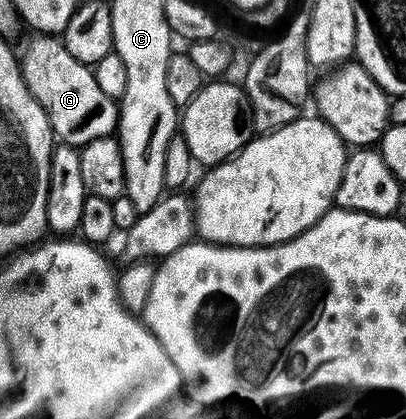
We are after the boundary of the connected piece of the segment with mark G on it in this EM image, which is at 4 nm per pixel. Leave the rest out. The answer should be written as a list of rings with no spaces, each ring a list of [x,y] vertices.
[[[35,34],[30,38],[32,40],[23,48],[23,56],[21,52],[23,80],[33,94],[33,98],[45,110],[51,123],[52,133],[62,143],[72,146],[82,146],[97,138],[112,135],[119,126],[119,106],[116,97],[105,94],[105,90],[101,90],[101,86],[97,86],[94,71],[88,65],[77,62],[77,58],[73,58],[73,54],[69,54],[69,50],[65,50],[62,39],[51,34]]]

